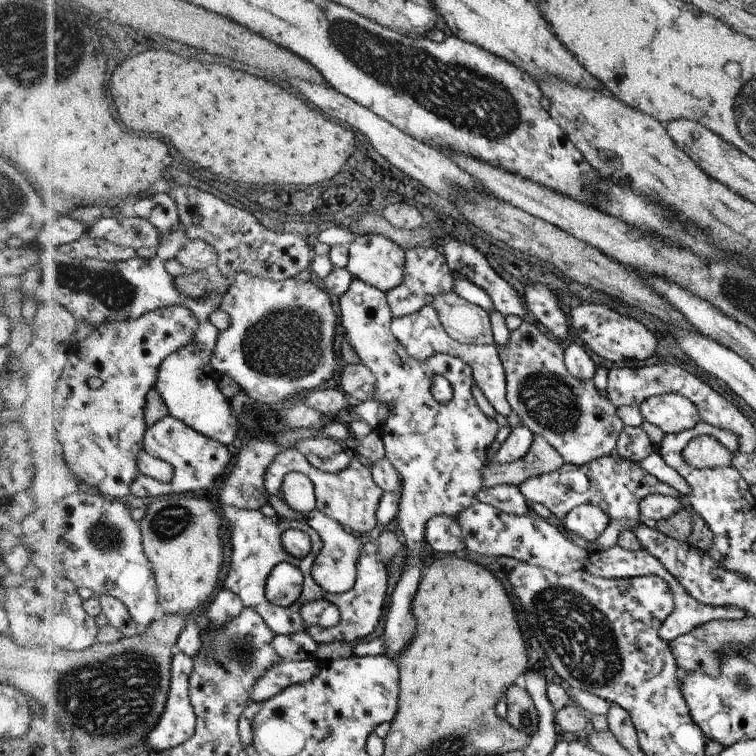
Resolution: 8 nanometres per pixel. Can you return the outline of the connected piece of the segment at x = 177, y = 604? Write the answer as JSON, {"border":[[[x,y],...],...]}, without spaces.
{"border":[[[184,492],[164,496],[148,507],[148,512],[141,521],[145,536],[146,554],[148,554],[157,572],[161,604],[167,614],[190,614],[202,608],[214,596],[220,574],[224,566],[224,544],[220,538],[222,518],[216,512],[216,502],[208,498]]]}

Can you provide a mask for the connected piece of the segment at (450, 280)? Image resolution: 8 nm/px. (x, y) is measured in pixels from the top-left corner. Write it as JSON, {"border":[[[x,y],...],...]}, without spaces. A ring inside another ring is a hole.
{"border":[[[437,243],[416,246],[405,251],[404,282],[386,293],[393,318],[410,316],[423,306],[430,306],[434,296],[454,290],[454,278],[446,264],[446,258]]]}

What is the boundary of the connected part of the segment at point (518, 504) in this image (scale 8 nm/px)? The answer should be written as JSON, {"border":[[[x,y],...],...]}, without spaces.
{"border":[[[502,484],[492,488],[483,488],[476,495],[479,502],[491,504],[502,512],[516,516],[528,515],[531,512],[530,504],[520,492],[519,487],[512,484]]]}

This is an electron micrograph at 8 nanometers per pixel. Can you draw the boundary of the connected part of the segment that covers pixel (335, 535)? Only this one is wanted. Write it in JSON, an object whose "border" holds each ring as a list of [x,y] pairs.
{"border":[[[318,509],[312,510],[305,519],[308,521],[310,528],[316,530],[324,541],[324,546],[313,564],[314,580],[329,593],[340,594],[350,590],[356,580],[358,558],[360,558],[363,543],[352,533],[346,532],[339,522],[322,514]]]}

